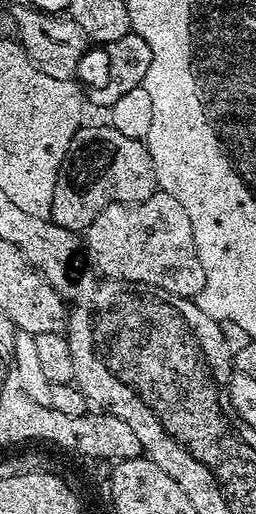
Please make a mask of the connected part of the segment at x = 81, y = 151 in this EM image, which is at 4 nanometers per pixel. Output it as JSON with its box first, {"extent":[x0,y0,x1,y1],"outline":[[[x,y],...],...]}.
{"extent":[51,123,156,231],"outline":[[[85,123],[71,139],[71,147],[61,164],[51,219],[64,229],[84,231],[108,205],[145,201],[156,192],[155,167],[144,140],[131,139],[131,135],[115,131],[108,123]]]}

